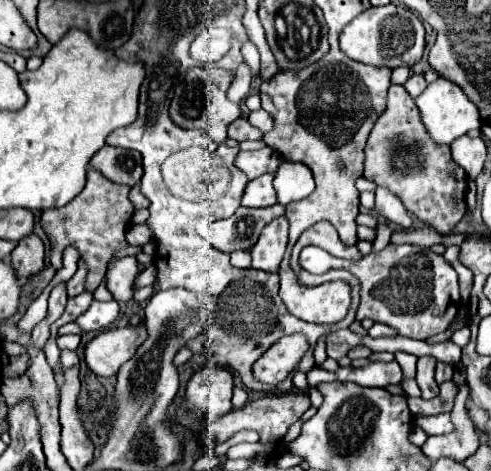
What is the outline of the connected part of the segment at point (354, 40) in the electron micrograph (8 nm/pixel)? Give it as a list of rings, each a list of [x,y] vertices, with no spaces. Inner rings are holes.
[[[390,2],[386,6],[372,6],[366,12],[358,14],[356,20],[352,20],[352,24],[344,26],[340,34],[340,48],[348,58],[358,60],[362,64],[370,64],[378,68],[412,66],[424,54],[424,26],[420,18],[404,4]]]

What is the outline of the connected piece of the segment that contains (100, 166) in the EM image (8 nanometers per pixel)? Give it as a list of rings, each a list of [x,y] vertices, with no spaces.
[[[106,144],[92,156],[90,166],[116,184],[134,186],[142,178],[142,156],[136,150],[124,150]]]

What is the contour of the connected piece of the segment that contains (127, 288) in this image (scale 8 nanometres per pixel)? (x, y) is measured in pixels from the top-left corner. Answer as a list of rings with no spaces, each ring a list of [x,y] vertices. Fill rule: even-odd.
[[[134,256],[112,260],[106,270],[106,288],[118,302],[130,302],[134,294],[134,278],[138,276],[138,262]]]

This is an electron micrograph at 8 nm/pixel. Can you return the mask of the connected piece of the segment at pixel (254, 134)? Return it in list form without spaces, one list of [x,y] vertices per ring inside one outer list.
[[[242,116],[240,120],[234,120],[228,126],[228,136],[234,138],[234,140],[238,140],[238,142],[242,142],[242,140],[260,140],[262,138],[262,132],[256,126],[252,126],[248,122],[248,118]]]

